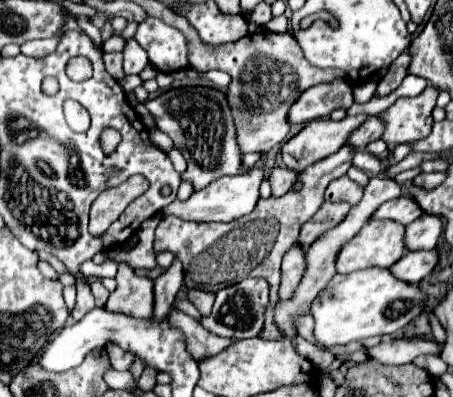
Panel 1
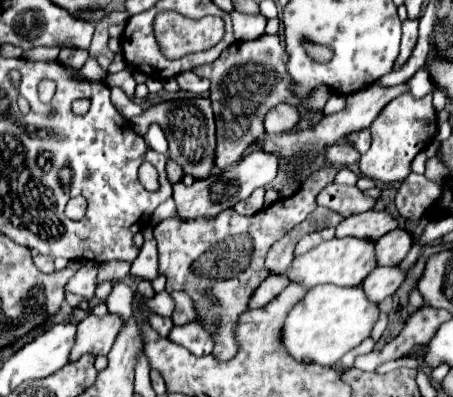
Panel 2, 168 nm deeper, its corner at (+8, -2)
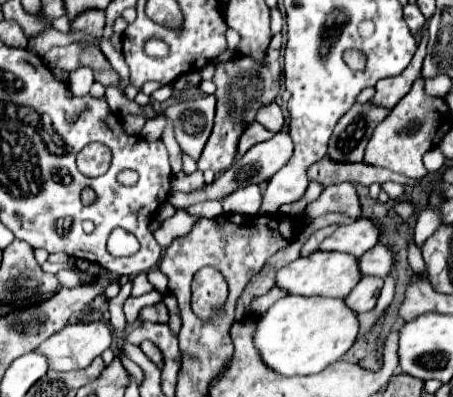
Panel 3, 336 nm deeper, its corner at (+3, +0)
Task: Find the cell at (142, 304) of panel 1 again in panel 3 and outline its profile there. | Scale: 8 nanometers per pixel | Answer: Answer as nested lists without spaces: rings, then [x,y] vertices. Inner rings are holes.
[[[103,322],[67,324],[41,344],[51,370],[81,370],[101,356],[113,342],[111,328]]]

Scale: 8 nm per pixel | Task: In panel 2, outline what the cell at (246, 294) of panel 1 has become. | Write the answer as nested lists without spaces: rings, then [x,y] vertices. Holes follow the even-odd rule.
[[[190,322],[184,326],[174,326],[166,336],[170,342],[184,346],[196,356],[206,356],[212,352],[212,336],[206,332],[202,324]]]

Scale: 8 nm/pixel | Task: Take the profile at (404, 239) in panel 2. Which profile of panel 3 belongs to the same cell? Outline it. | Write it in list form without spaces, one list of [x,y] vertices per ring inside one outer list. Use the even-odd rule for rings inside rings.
[[[377,244],[377,246],[373,246],[373,250],[365,252],[359,258],[359,268],[363,274],[385,278],[391,272],[393,262],[395,262],[395,258],[393,258],[391,248],[385,244]]]

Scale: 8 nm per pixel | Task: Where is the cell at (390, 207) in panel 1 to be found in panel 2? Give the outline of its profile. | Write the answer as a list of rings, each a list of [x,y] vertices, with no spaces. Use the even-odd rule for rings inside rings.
[[[368,210],[362,214],[352,214],[336,226],[336,238],[360,238],[360,240],[378,240],[386,232],[398,226],[396,218],[384,210]]]

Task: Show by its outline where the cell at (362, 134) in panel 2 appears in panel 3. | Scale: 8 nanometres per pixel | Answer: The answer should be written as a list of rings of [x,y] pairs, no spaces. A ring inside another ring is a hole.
[[[355,104],[343,118],[339,118],[329,140],[329,156],[339,162],[361,162],[375,126],[387,114],[389,110],[373,104]]]

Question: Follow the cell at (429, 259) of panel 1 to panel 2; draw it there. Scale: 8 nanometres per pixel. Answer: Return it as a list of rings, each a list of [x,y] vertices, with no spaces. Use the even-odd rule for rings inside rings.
[[[374,268],[360,286],[370,302],[380,304],[384,298],[392,296],[404,280],[406,272],[402,272],[400,268]]]

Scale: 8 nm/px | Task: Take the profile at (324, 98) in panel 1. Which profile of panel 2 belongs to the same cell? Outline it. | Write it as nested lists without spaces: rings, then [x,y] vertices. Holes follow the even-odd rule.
[[[278,104],[264,116],[264,128],[268,134],[282,134],[292,130],[300,120],[300,114],[294,106]]]

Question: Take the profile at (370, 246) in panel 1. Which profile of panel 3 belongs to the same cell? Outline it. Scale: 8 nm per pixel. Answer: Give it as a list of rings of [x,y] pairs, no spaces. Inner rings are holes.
[[[315,252],[311,256],[301,256],[293,260],[289,266],[281,268],[277,272],[277,286],[287,290],[289,294],[299,296],[333,296],[333,298],[345,298],[353,286],[361,280],[361,270],[357,270],[357,258],[353,254],[341,254],[341,252]]]

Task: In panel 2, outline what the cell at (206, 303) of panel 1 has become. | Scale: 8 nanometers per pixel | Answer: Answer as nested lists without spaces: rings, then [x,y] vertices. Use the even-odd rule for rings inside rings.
[[[172,292],[170,294],[172,300],[174,300],[174,314],[172,314],[172,322],[176,326],[182,326],[182,324],[188,324],[196,318],[196,312],[192,308],[192,300],[188,298],[188,294],[184,292]]]

